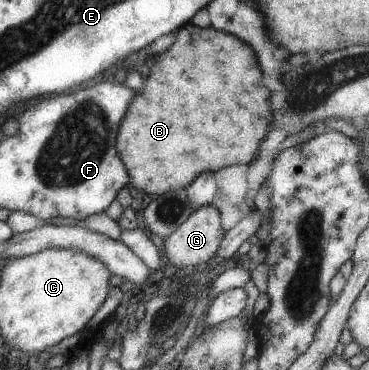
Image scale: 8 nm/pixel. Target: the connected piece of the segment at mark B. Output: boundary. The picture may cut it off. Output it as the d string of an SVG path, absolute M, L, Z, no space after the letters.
M188 23L178 29L178 37L176 42L168 49L168 52L164 54L166 58L158 58L154 62L154 66L150 68L150 74L144 82L144 90L140 90L132 100L130 100L130 106L128 106L128 112L126 112L126 118L122 118L120 126L118 126L118 138L116 138L115 150L118 157L124 162L126 170L128 170L129 184L128 187L138 194L144 195L162 195L170 190L186 188L190 185L195 177L202 170L208 170L208 173L216 173L221 168L225 168L231 165L248 165L257 155L259 151L259 144L265 140L266 132L268 132L268 124L270 124L270 106L268 106L268 96L270 96L270 90L264 88L262 84L262 74L258 70L258 62L256 62L256 56L252 52L252 48L244 43L240 38L237 38L231 33L221 32L210 27L198 27Z

